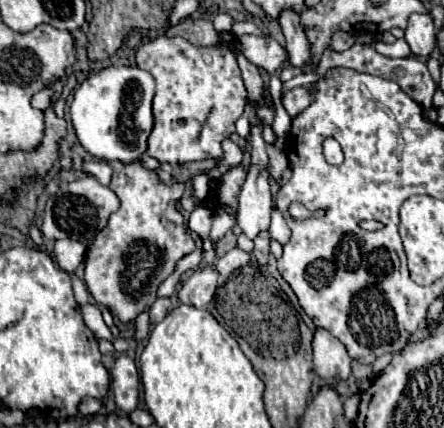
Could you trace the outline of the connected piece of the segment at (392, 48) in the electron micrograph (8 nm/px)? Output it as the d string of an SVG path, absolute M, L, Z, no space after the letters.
M397 39L395 43L383 43L383 41L377 41L375 49L385 55L385 57L409 57L411 55L411 49L407 45L405 39Z

